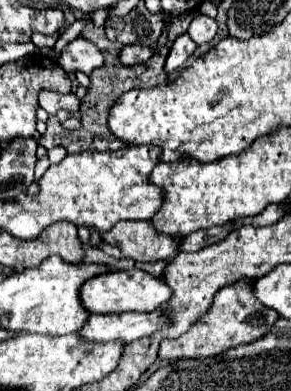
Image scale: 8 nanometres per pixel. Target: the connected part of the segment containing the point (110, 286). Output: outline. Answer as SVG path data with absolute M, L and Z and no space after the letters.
M129 269L129 271L107 271L101 275L91 277L83 283L81 291L81 303L89 313L151 313L159 309L169 297L171 289L165 285L161 277L153 277L141 269Z

